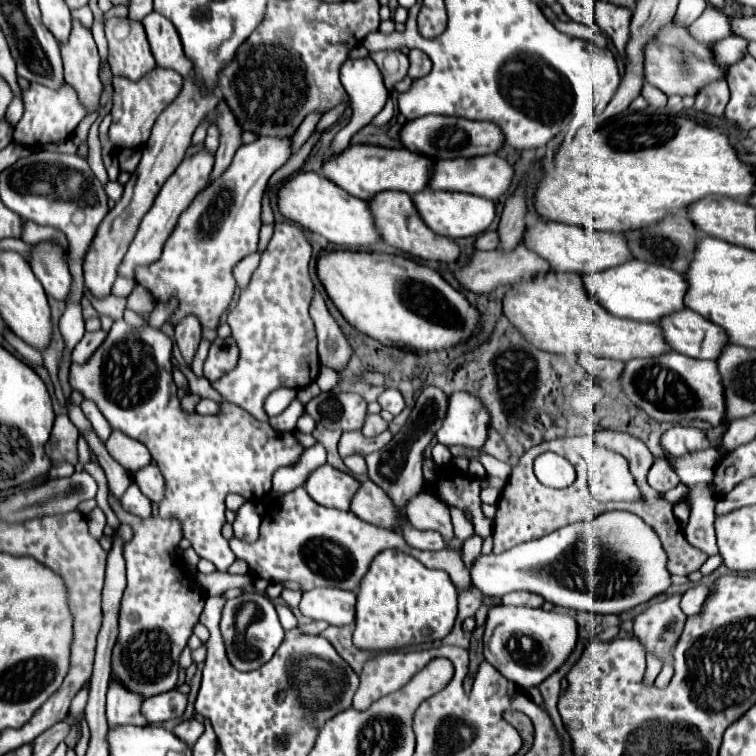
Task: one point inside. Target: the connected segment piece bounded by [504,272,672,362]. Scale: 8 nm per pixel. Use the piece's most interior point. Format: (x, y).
(556, 313)

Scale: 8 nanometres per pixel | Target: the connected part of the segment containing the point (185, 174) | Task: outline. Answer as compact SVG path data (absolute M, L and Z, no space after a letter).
M202 150L202 152L194 154L192 158L182 160L182 164L176 168L172 178L168 178L168 182L162 186L160 194L156 196L156 202L154 202L152 210L148 210L148 214L144 216L144 220L142 220L142 224L140 224L126 256L124 256L124 260L118 266L118 276L134 280L138 266L148 266L148 264L152 264L160 258L162 248L164 248L168 236L172 234L172 230L176 228L176 222L178 222L180 214L194 202L198 192L206 186L208 176L212 172L212 166L214 166L214 156L208 154L208 150Z

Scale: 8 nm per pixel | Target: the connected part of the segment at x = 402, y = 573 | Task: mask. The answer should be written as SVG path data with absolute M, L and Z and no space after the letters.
M402 550L380 552L358 588L354 642L362 650L392 650L444 638L458 614L458 592L444 570L432 570Z

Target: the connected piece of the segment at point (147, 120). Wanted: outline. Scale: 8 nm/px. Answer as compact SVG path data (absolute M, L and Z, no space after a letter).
M156 68L148 78L140 82L128 82L126 78L114 78L114 106L112 106L112 126L108 130L108 140L114 148L140 148L148 142L156 118L176 100L182 90L184 78L174 70Z

